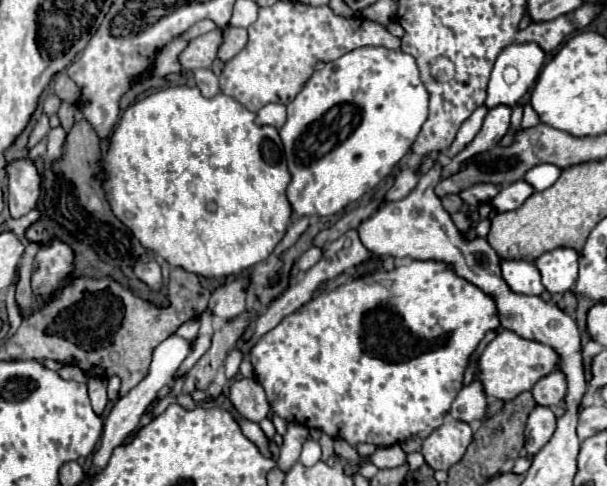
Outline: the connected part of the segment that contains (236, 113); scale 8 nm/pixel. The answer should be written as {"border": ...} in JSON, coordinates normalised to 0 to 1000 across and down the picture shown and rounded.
{"border":[[[293,175],[293,179],[273,179],[264,183],[260,191],[250,191],[244,200],[237,200],[234,208],[214,216],[194,261],[188,265],[185,282],[181,282],[181,311],[171,319],[171,340],[175,340],[175,372],[171,372],[171,389],[175,389],[175,405],[178,418],[188,434],[188,442],[221,479],[221,488],[227,488],[227,496],[250,516],[254,525],[267,529],[277,545],[290,545],[300,549],[310,562],[323,562],[329,570],[376,570],[376,566],[395,566],[399,558],[412,553],[415,545],[442,533],[442,525],[451,516],[451,508],[465,496],[474,459],[478,459],[478,418],[471,409],[471,385],[478,377],[478,352],[468,327],[468,302],[458,278],[458,265],[445,261],[445,257],[425,257],[422,253],[422,233],[409,228],[402,216],[395,216],[392,208],[386,208],[382,200],[362,191],[349,204],[339,204],[326,179],[306,179],[306,175]]]}

